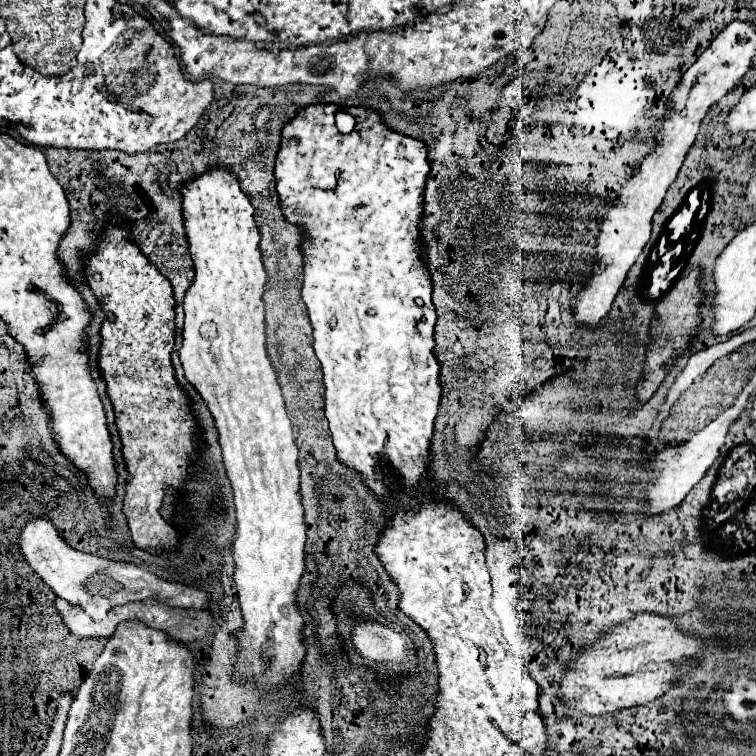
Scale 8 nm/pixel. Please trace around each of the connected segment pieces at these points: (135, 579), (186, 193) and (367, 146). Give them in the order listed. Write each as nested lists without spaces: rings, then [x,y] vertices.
[[[30,518],[18,532],[18,552],[28,562],[28,566],[36,572],[36,576],[62,600],[80,606],[92,620],[102,620],[106,612],[114,606],[122,606],[128,602],[154,598],[172,608],[194,608],[208,610],[210,592],[194,586],[184,586],[178,582],[166,582],[152,572],[120,560],[108,560],[96,554],[80,552],[66,544],[58,528],[48,518]]]
[[[210,166],[206,168],[208,172],[202,172],[200,176],[194,176],[192,180],[182,182],[180,186],[180,194],[182,194],[182,216],[184,216],[184,228],[186,228],[186,240],[188,240],[188,252],[190,258],[194,262],[194,280],[186,290],[184,296],[184,330],[182,330],[182,348],[180,348],[180,360],[184,364],[184,378],[198,390],[198,394],[202,396],[202,400],[206,402],[216,428],[218,428],[218,436],[220,436],[220,446],[222,446],[222,456],[224,456],[224,466],[226,466],[226,474],[228,480],[232,484],[232,492],[234,492],[234,506],[236,506],[236,540],[234,540],[234,560],[236,560],[236,572],[234,572],[234,582],[238,588],[238,598],[240,598],[240,610],[244,616],[244,626],[238,632],[238,640],[240,640],[240,654],[238,654],[238,664],[236,664],[236,680],[252,680],[262,688],[268,688],[272,684],[280,684],[280,682],[288,682],[294,680],[294,674],[306,654],[304,644],[302,644],[302,626],[304,620],[300,618],[296,604],[294,604],[294,596],[296,596],[296,588],[300,584],[300,576],[304,572],[304,542],[306,542],[306,524],[304,524],[304,508],[300,504],[300,492],[298,492],[298,448],[294,444],[294,434],[292,434],[292,426],[290,420],[286,416],[286,408],[284,408],[284,398],[282,398],[282,390],[276,378],[276,370],[272,368],[268,356],[266,356],[266,348],[264,348],[264,340],[266,340],[266,324],[264,324],[264,302],[262,302],[262,294],[266,288],[266,270],[264,270],[264,262],[262,262],[262,254],[258,248],[260,242],[260,232],[258,226],[254,222],[254,208],[248,200],[248,196],[242,192],[240,182],[236,178],[236,174],[226,168],[226,166]]]
[[[310,104],[304,106],[296,112],[296,116],[282,128],[282,142],[280,150],[276,156],[276,190],[280,194],[280,204],[284,208],[284,216],[306,228],[308,238],[302,242],[304,254],[306,254],[306,264],[304,264],[304,288],[302,288],[302,300],[308,308],[310,324],[314,330],[314,352],[322,364],[324,372],[324,386],[326,386],[326,406],[324,414],[330,424],[330,432],[334,438],[334,446],[338,452],[338,460],[344,462],[346,466],[354,468],[366,478],[366,484],[372,492],[376,494],[386,494],[382,490],[382,472],[384,474],[394,474],[402,478],[406,484],[406,490],[412,486],[418,486],[420,480],[424,478],[426,466],[430,464],[428,458],[428,446],[432,440],[432,426],[434,418],[438,414],[438,402],[442,396],[440,388],[440,366],[434,356],[434,322],[436,322],[436,312],[432,304],[432,280],[430,274],[420,260],[422,254],[422,244],[420,244],[420,234],[418,234],[418,222],[422,218],[422,190],[424,190],[424,180],[428,176],[428,160],[426,160],[426,144],[422,140],[404,136],[394,132],[384,124],[380,118],[380,112],[364,106],[350,106],[348,112],[356,118],[356,126],[350,134],[342,134],[336,124],[334,124],[334,114],[340,110],[338,104]]]

